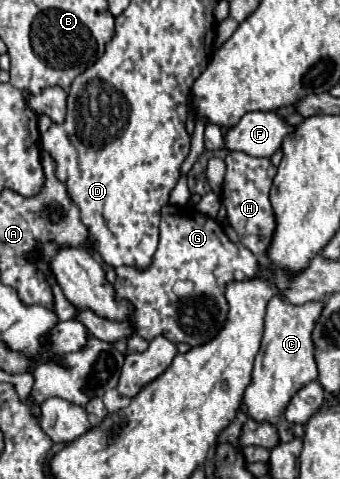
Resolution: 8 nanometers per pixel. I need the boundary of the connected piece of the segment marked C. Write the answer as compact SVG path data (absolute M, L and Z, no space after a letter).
M274 295L268 301L268 311L264 317L264 339L256 355L252 381L244 393L244 403L248 413L256 421L276 423L288 405L290 397L306 383L318 377L318 365L314 359L312 331L322 315L324 301L308 301L304 305L292 305L284 297Z

